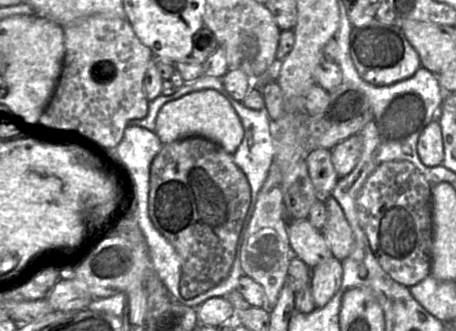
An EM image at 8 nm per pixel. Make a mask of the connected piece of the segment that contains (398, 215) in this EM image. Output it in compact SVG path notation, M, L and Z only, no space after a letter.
M408 161L380 164L366 179L357 198L359 223L383 270L408 288L431 274L433 246L432 186Z

